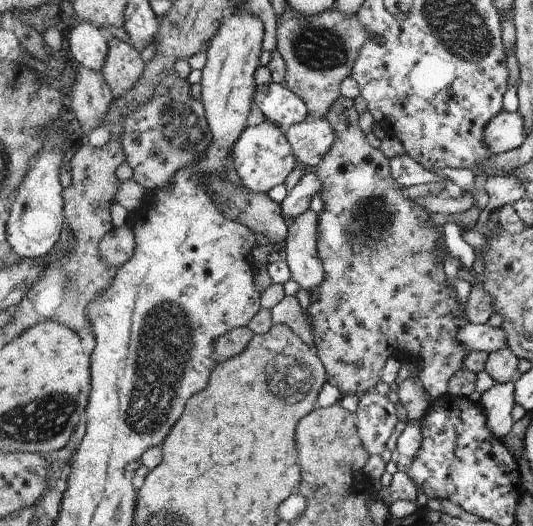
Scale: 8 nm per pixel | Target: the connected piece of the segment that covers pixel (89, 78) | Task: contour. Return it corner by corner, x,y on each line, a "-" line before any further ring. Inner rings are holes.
77,62
74,64
76,81
71,91
72,107
86,138
93,129
105,123
104,119
110,112
115,95
103,71
85,67

